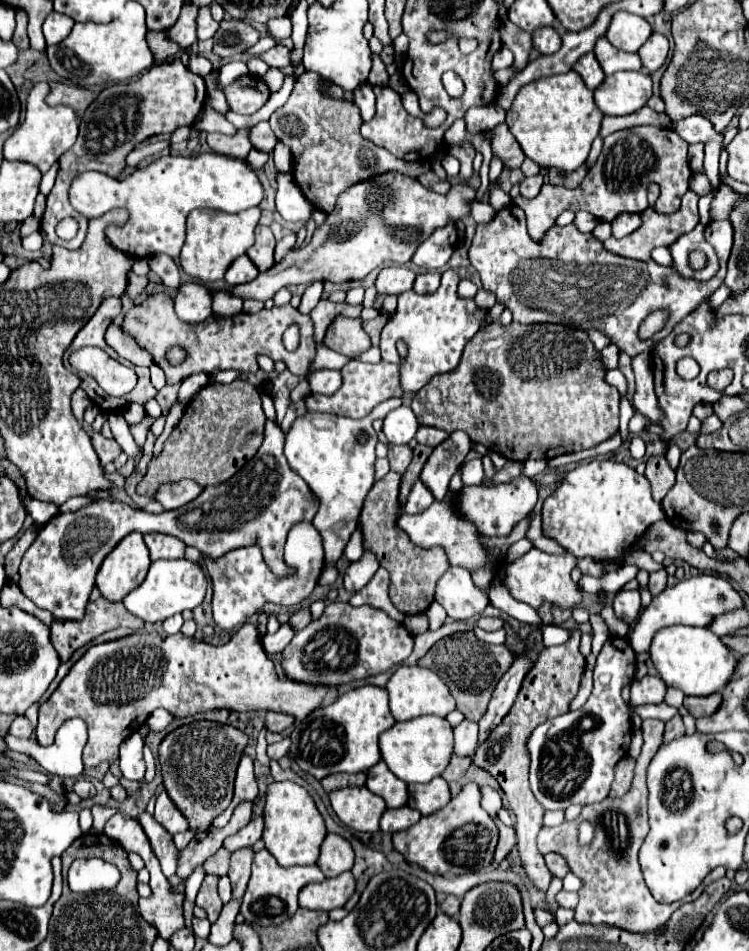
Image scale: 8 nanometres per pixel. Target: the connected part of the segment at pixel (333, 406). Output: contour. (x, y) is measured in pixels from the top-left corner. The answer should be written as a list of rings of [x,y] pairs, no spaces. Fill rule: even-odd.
[[[351,360],[341,368],[343,384],[341,388],[331,394],[331,396],[321,396],[321,394],[309,394],[305,398],[307,410],[309,412],[329,412],[337,416],[349,416],[349,418],[365,418],[377,404],[381,404],[387,398],[401,396],[401,386],[397,378],[397,366],[391,366],[387,362],[379,364],[365,364],[359,360]]]

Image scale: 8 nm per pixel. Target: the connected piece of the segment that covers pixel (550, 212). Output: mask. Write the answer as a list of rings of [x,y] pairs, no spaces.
[[[635,126],[635,128],[613,132],[605,138],[603,150],[601,150],[595,166],[587,172],[585,180],[581,182],[581,186],[577,190],[567,190],[567,188],[561,188],[561,186],[545,184],[541,188],[539,196],[535,196],[533,200],[517,196],[517,198],[513,198],[513,202],[519,208],[525,210],[529,234],[531,234],[533,240],[539,242],[543,238],[545,230],[551,228],[555,224],[555,218],[565,210],[587,210],[601,222],[611,222],[615,216],[619,216],[623,212],[643,212],[649,206],[647,190],[649,190],[649,184],[653,184],[653,182],[657,182],[659,188],[661,188],[661,194],[659,194],[657,204],[653,208],[657,208],[659,212],[665,212],[665,214],[677,212],[679,204],[681,204],[681,196],[689,188],[689,178],[691,178],[691,168],[689,168],[689,160],[687,160],[687,142],[681,140],[681,136],[675,130],[655,128],[655,126]]]

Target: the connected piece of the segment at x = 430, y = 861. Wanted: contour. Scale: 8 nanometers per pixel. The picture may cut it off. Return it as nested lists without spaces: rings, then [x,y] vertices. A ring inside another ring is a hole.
[[[473,782],[465,784],[445,808],[423,816],[409,830],[393,834],[393,846],[405,856],[405,860],[417,862],[433,874],[469,874],[489,866],[493,862],[497,840],[499,828],[495,820],[483,810],[481,788]],[[477,824],[481,824],[485,830],[475,830]]]

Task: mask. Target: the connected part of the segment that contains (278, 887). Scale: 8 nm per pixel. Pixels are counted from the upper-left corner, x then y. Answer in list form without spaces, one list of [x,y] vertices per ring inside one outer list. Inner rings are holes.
[[[257,848],[255,852],[255,860],[253,860],[253,874],[247,886],[247,892],[243,896],[243,906],[241,906],[241,914],[247,922],[257,922],[261,926],[271,926],[271,924],[281,924],[283,920],[291,918],[299,904],[297,904],[297,894],[303,886],[311,884],[311,882],[321,882],[325,880],[325,874],[321,872],[321,868],[317,864],[311,866],[289,866],[283,868],[277,864],[277,860],[273,858],[273,854],[269,854],[265,848]]]

